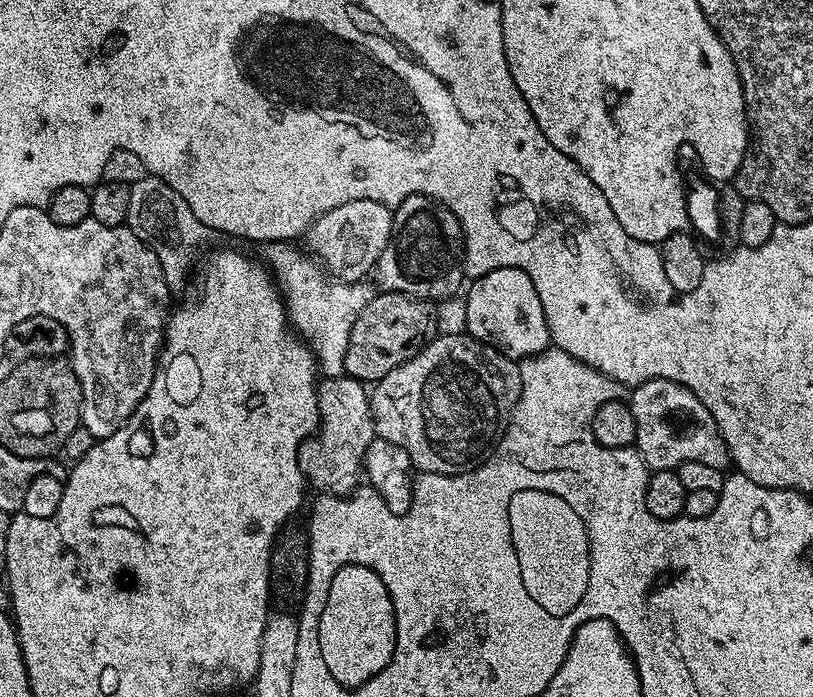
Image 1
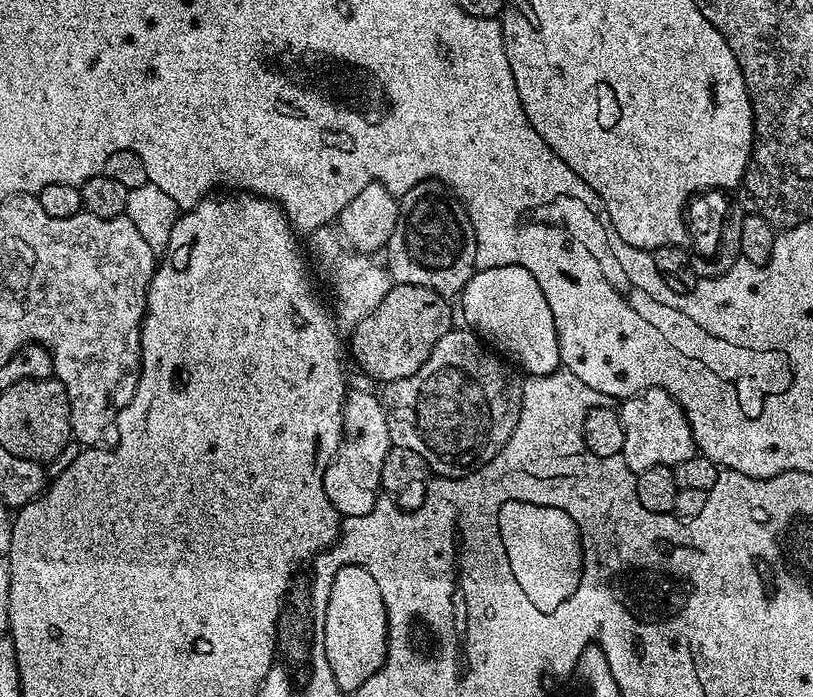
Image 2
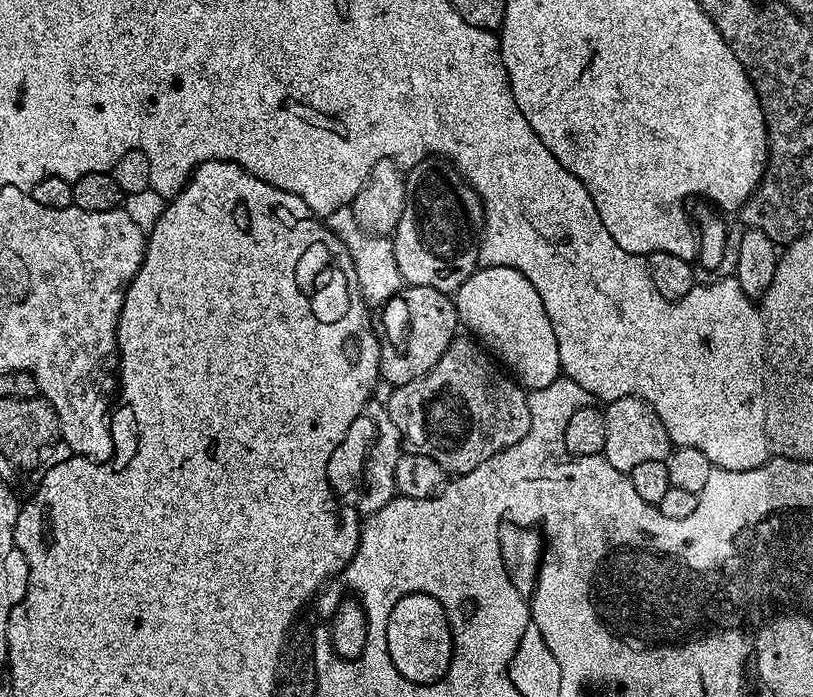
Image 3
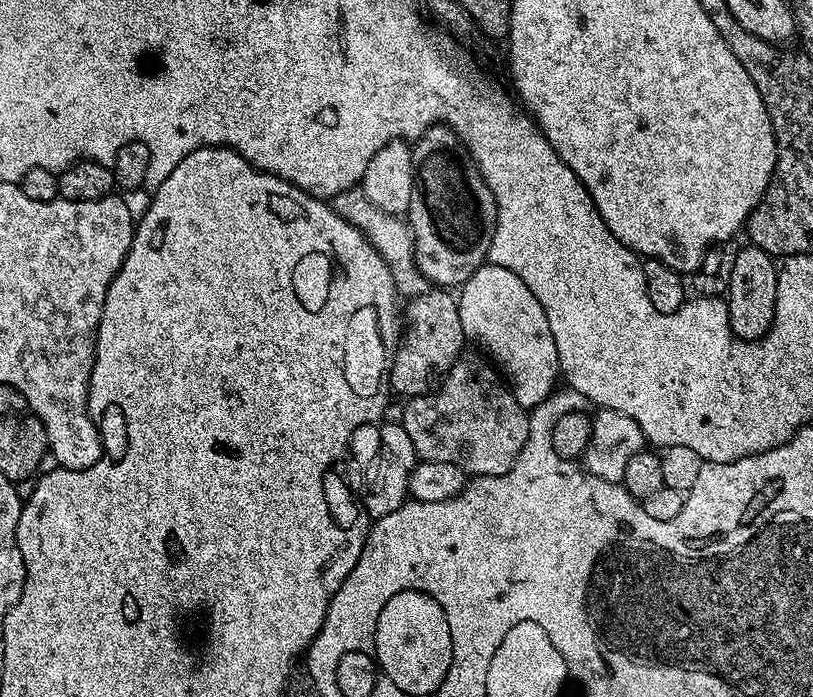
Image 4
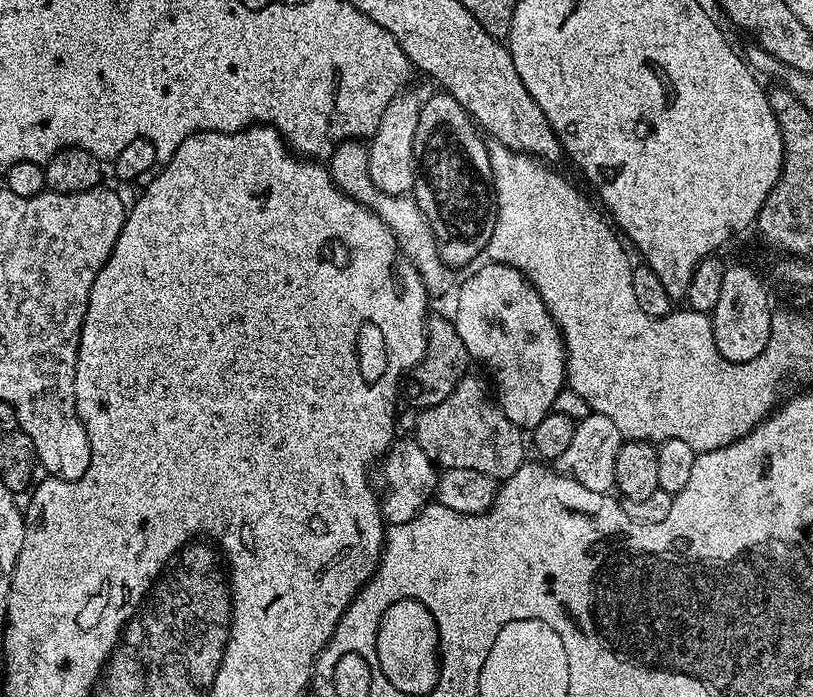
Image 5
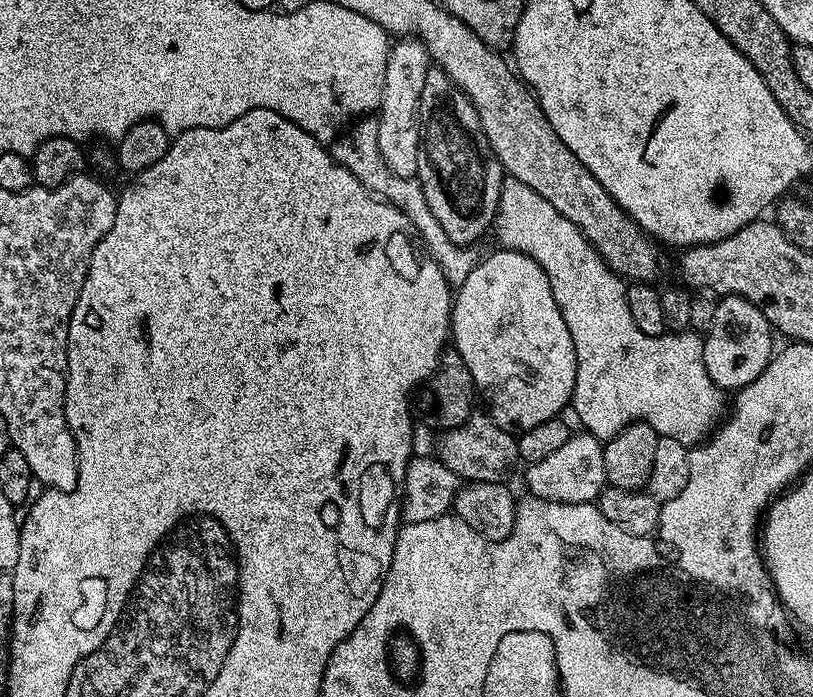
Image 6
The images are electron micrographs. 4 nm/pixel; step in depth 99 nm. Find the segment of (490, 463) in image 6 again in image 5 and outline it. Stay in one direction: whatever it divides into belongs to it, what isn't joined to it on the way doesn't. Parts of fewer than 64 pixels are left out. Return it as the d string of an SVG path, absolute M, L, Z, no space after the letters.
M466 374L454 386L454 394L446 398L446 402L438 402L438 406L421 408L415 413L416 432L414 438L422 450L426 450L426 458L430 458L432 463L441 469L461 468L462 470L478 470L482 474L494 477L497 482L503 482L509 476L520 469L521 464L525 463L524 448L526 452L526 436L510 418L501 410L499 403L490 391L490 384L487 379L480 376Z

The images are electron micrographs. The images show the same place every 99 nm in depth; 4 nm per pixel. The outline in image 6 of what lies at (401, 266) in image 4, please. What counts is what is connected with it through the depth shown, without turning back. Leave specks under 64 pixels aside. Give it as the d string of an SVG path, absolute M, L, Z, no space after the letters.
M357 119L351 127L341 131L340 135L331 141L330 151L333 162L350 170L350 174L354 174L354 178L362 182L365 190L386 201L387 204L393 204L395 208L402 210L402 214L406 214L406 218L410 218L419 243L426 249L427 255L432 256L434 262L438 262L446 282L451 284L453 289L460 288L462 282L470 278L470 270L474 270L478 263L478 255L476 256L475 252L477 249L450 242L450 238L446 238L446 230L442 230L438 218L434 218L434 210L430 210L430 202L426 202L426 194L422 190L419 179L394 174L394 170L390 170L386 162L382 162L382 152L378 150L378 119Z

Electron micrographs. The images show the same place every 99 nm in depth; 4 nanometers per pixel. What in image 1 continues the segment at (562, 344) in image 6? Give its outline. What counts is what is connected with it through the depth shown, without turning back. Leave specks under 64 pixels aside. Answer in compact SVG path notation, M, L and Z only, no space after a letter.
M517 268L490 270L490 274L475 277L471 284L472 289L465 295L467 335L497 348L517 362L550 347L542 298L538 298L536 283L530 274Z

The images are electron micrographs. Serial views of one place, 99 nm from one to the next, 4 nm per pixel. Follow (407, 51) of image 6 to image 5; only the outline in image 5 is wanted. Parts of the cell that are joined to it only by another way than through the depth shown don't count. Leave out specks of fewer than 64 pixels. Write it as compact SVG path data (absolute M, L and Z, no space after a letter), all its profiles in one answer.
M401 90L386 106L378 130L370 137L368 144L368 165L370 178L378 190L395 196L409 195L416 186L416 155L414 154L414 130L418 130L418 114L422 96L416 92Z

